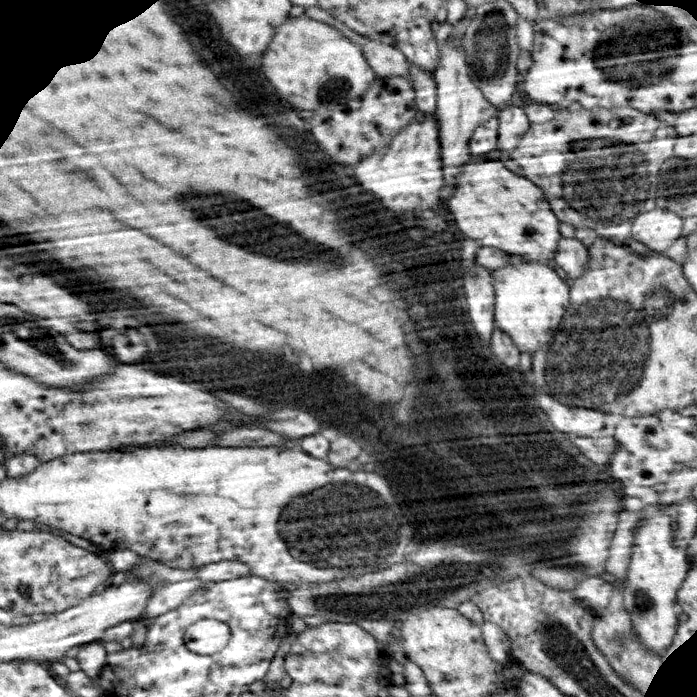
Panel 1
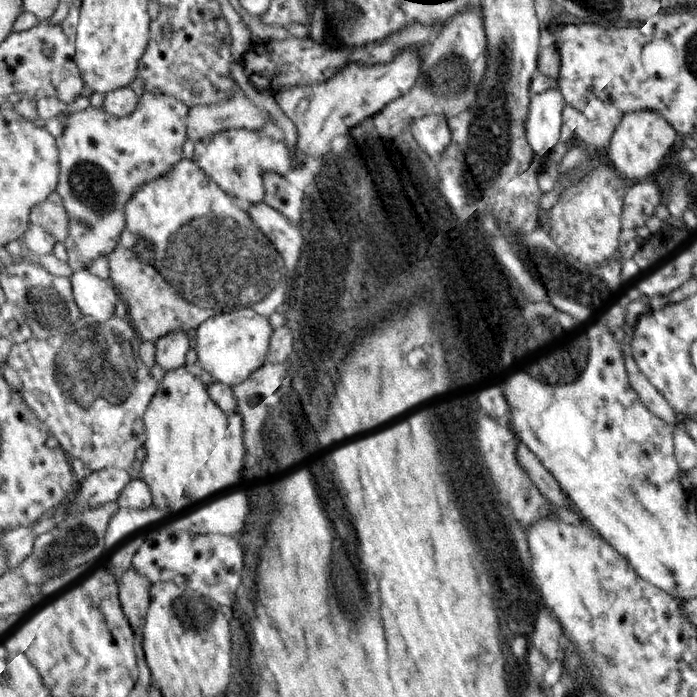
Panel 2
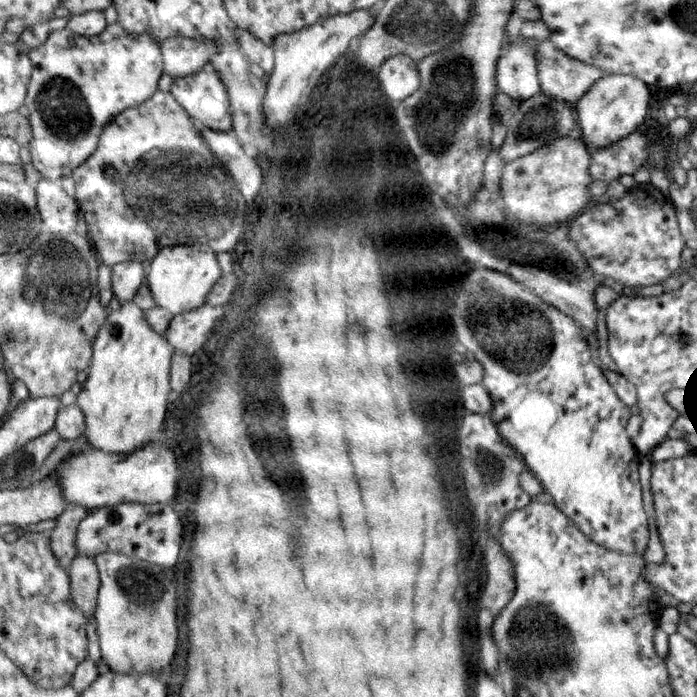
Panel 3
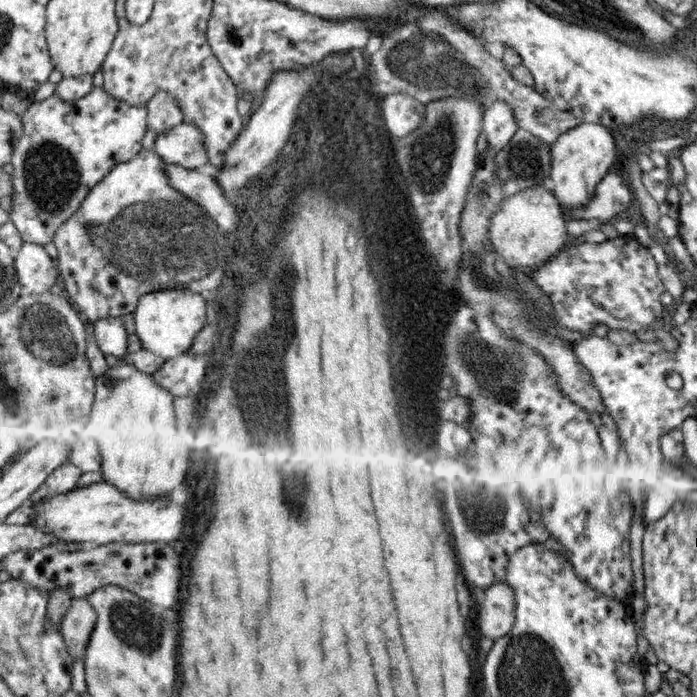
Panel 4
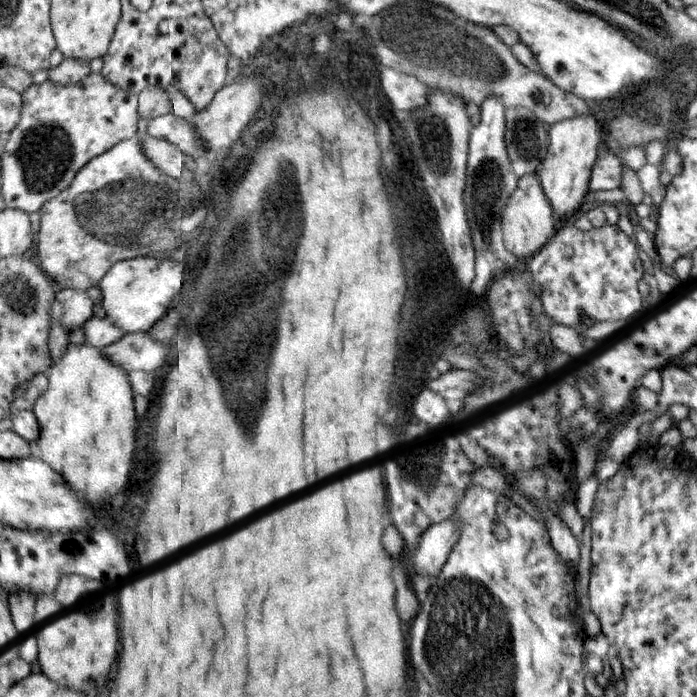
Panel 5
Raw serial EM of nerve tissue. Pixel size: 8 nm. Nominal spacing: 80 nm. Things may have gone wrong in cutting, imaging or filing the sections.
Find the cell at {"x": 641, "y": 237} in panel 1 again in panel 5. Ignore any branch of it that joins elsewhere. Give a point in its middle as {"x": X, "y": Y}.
{"x": 14, "y": 229}

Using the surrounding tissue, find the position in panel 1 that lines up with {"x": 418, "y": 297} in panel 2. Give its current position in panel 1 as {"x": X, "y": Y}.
{"x": 455, "y": 457}

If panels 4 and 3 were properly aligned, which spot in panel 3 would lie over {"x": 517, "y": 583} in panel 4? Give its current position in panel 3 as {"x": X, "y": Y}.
{"x": 525, "y": 543}

